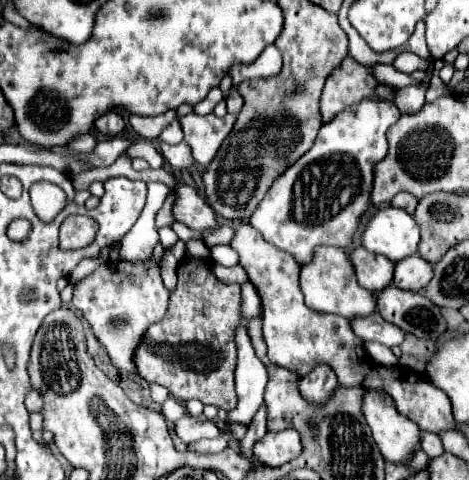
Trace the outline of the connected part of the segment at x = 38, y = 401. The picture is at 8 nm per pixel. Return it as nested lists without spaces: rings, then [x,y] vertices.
[[[31,391],[31,393],[27,395],[27,399],[25,399],[25,405],[27,405],[29,411],[41,413],[41,409],[43,409],[43,397],[39,395],[39,391]]]

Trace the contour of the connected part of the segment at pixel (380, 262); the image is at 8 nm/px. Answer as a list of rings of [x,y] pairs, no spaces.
[[[363,247],[355,249],[351,253],[351,263],[355,265],[357,279],[361,281],[361,287],[371,293],[381,293],[385,287],[391,285],[395,265],[385,259],[383,255],[375,255]]]

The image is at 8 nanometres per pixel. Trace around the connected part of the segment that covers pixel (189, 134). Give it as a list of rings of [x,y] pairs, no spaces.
[[[189,113],[181,117],[179,123],[185,133],[187,145],[191,147],[195,163],[207,167],[207,163],[211,163],[211,159],[219,151],[223,139],[231,133],[235,125],[235,115],[227,113],[225,117],[217,117],[209,113],[201,117],[201,115]]]

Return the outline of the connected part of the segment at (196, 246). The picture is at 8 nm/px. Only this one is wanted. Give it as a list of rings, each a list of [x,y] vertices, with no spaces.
[[[191,239],[186,242],[187,256],[204,257],[203,259],[210,260],[210,251],[202,241]]]

